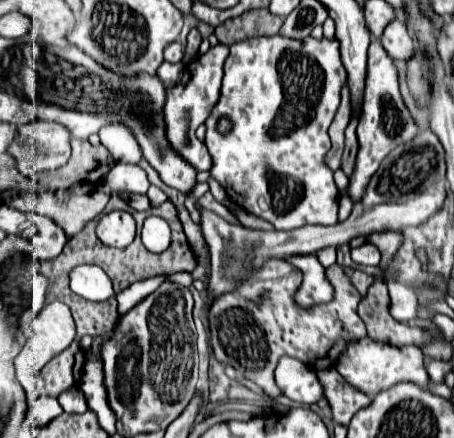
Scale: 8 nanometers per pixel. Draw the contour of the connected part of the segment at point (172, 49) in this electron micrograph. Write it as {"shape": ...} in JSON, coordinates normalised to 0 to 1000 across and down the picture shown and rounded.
{"shape":[[[394,94],[377,98],[368,112],[363,112],[363,139],[377,139],[377,144],[394,144],[403,135],[403,103]]]}

